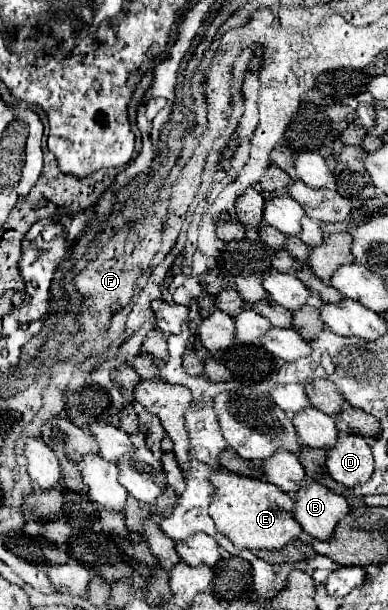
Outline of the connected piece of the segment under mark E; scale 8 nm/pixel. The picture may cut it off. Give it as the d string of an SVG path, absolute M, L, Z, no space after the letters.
M214 471L210 475L210 485L214 487L210 517L214 519L218 533L226 535L236 547L252 551L282 549L302 533L302 527L292 517L294 501L272 483L264 483L230 471Z

